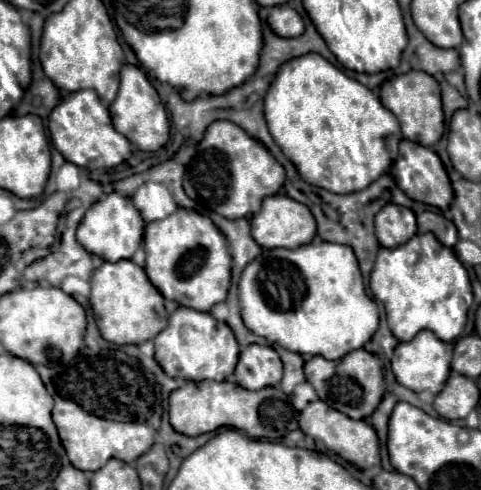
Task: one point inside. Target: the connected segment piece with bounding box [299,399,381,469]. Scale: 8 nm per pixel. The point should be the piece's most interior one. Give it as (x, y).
(356, 441)

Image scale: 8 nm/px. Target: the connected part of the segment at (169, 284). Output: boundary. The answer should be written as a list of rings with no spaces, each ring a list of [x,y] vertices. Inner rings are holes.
[[[179,207],[169,217],[147,223],[143,243],[147,277],[165,299],[195,311],[209,311],[215,303],[225,301],[231,283],[231,255],[227,251],[225,235],[207,215]]]

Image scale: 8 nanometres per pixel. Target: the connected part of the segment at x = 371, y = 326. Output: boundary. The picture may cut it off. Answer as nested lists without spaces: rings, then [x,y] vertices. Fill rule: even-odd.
[[[321,241],[301,245],[299,249],[265,249],[243,269],[237,285],[237,297],[247,329],[303,357],[321,355],[335,361],[349,351],[361,349],[379,325],[379,309],[377,303],[365,293],[357,257],[349,245],[341,243]]]

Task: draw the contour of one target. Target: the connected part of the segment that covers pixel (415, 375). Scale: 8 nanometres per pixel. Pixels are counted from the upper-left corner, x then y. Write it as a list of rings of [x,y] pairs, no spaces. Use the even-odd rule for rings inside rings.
[[[419,331],[411,341],[407,343],[399,343],[395,347],[395,353],[391,357],[391,369],[397,377],[397,381],[411,389],[411,391],[431,391],[431,393],[439,393],[449,377],[451,371],[451,351],[449,347],[439,341],[431,331]]]

